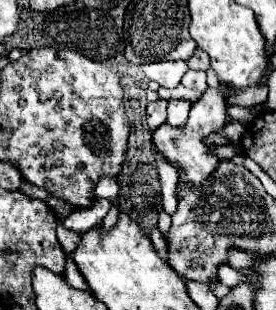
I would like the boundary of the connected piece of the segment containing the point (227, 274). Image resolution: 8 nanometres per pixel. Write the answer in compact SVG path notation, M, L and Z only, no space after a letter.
M221 265L221 269L217 269L217 279L227 287L233 287L233 285L239 285L241 281L245 281L245 277L241 273L237 273L235 269L231 269L229 265Z

